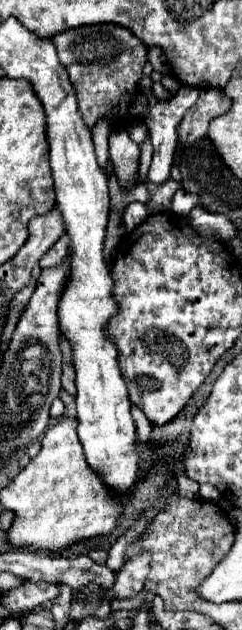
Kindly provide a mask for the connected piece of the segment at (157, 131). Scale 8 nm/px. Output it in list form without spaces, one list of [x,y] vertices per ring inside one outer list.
[[[181,86],[169,100],[157,102],[149,110],[145,124],[153,142],[153,162],[147,172],[151,182],[163,184],[169,178],[177,146],[177,126],[185,112],[197,102],[197,96],[199,90],[195,86]]]

